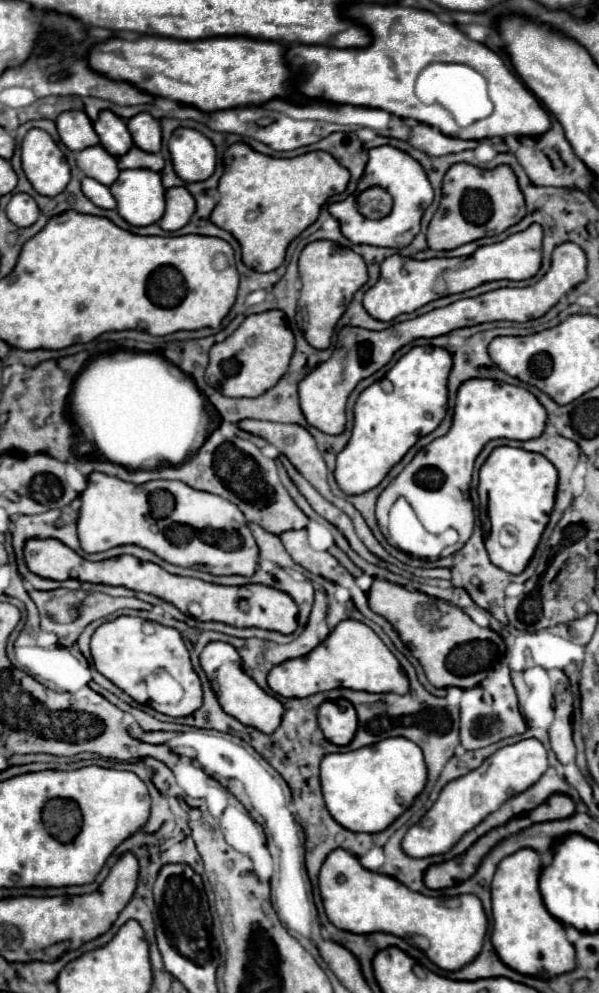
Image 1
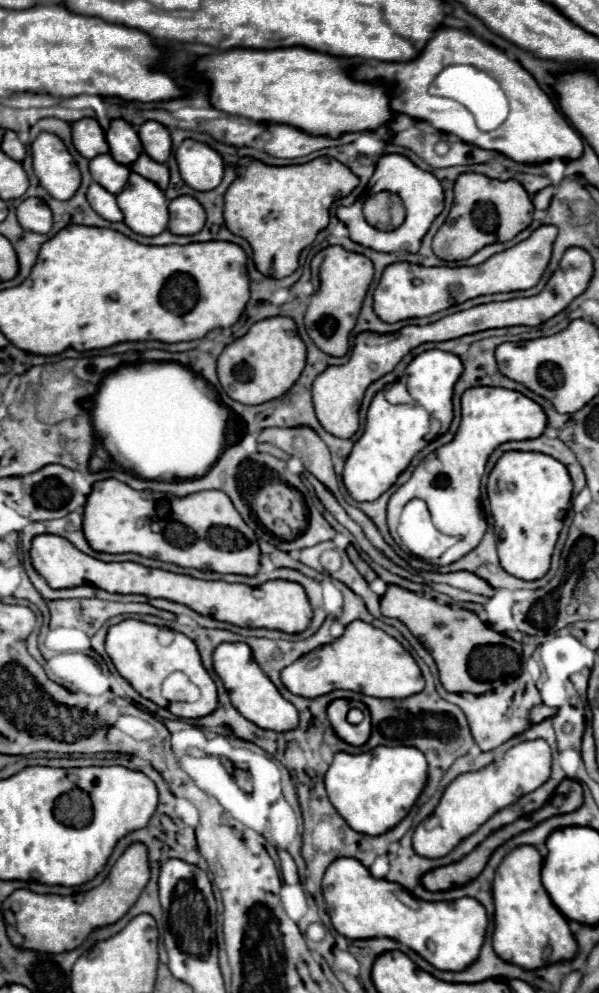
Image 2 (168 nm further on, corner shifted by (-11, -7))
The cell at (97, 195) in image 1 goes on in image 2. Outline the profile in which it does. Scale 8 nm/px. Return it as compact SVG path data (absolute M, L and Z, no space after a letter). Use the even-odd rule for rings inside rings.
M92 182L88 192L86 192L86 198L88 198L90 206L94 208L94 212L98 216L102 216L104 220L108 220L108 222L120 222L124 218L120 208L118 208L118 204L116 204L116 196L110 194L108 190L104 190L100 184Z

